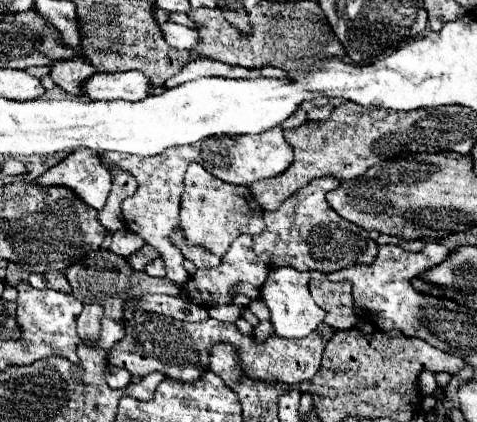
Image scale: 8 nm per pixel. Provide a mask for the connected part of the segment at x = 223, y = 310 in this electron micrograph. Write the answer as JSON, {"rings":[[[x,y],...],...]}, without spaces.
{"rings":[[[235,304],[213,306],[213,308],[209,308],[209,316],[217,318],[217,320],[223,320],[223,322],[235,322],[241,316],[241,308],[235,306]]]}

